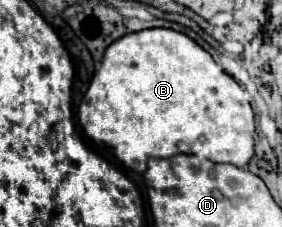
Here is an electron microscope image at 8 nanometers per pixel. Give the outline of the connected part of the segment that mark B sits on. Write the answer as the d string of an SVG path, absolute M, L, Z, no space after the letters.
M147 28L107 46L103 62L81 100L79 124L95 144L111 148L111 152L135 172L145 172L151 158L171 158L181 152L245 168L253 158L255 136L255 114L249 100L249 92L193 38L171 28Z

